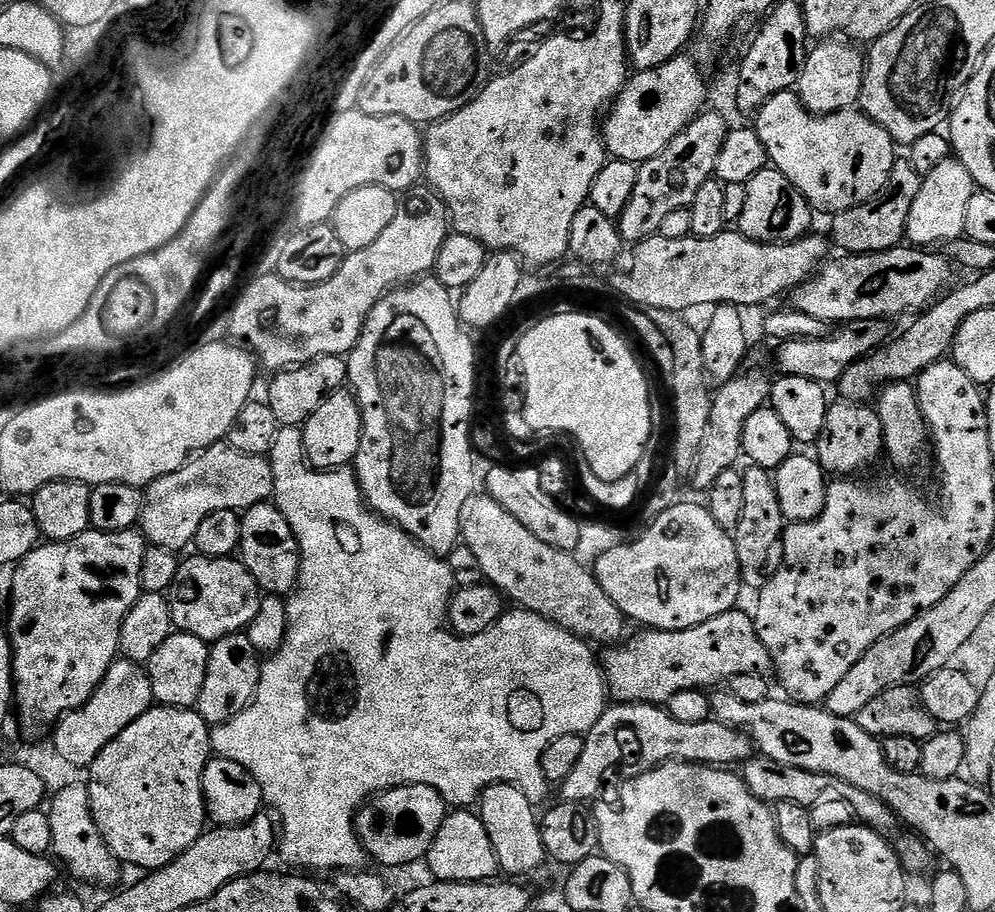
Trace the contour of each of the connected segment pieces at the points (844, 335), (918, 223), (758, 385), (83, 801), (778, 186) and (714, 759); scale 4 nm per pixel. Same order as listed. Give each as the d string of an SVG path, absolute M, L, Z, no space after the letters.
M866 318L865 320L850 320L839 325L837 332L829 331L823 336L802 338L801 340L785 340L776 352L776 368L780 376L797 376L810 378L818 383L831 386L842 378L844 371L851 364L875 352L877 348L888 343L887 319Z
M949 158L938 162L938 166L921 179L918 198L914 198L914 206L910 206L907 243L912 246L942 246L961 239L966 226L966 206L977 190L970 170L966 170L960 160Z
M746 370L737 373L737 376L728 380L727 383L719 385L715 391L707 436L696 456L696 463L690 474L692 486L700 491L700 494L705 493L723 471L733 468L739 463L742 456L742 428L746 419L769 401L771 385L771 378L769 379L764 373L758 370L752 372Z
M87 783L68 784L56 792L47 805L50 828L54 830L52 852L61 865L65 864L74 875L88 884L116 884L120 880L122 865L102 838L92 817L92 803Z
M766 167L754 178L750 178L744 185L746 190L746 206L742 210L738 221L738 230L746 238L757 240L763 244L788 244L791 240L800 240L809 235L814 217L814 209L808 199L797 190L782 174L774 167Z
M613 703L605 707L602 718L584 736L582 758L578 758L570 778L559 785L565 801L573 804L592 802L600 792L600 776L611 768L621 768L625 777L640 776L659 764L670 760L685 760L688 764L713 766L740 766L754 755L752 739L721 720L710 718L706 722L678 722L667 707L658 704Z

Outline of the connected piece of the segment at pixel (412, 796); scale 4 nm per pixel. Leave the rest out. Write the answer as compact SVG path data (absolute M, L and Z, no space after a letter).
M404 784L379 793L356 813L356 833L360 836L360 845L371 859L373 856L388 868L400 868L403 864L423 861L427 857L449 811L449 805L436 788L425 784Z

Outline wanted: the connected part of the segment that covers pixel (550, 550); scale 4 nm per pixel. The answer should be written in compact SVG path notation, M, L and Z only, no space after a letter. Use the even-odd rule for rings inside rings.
M474 494L466 502L460 519L462 543L474 550L482 565L485 581L503 592L513 605L553 620L560 628L585 641L601 640L604 646L625 639L626 618L610 602L606 590L596 581L591 567L583 568L571 552L559 552L546 542L538 542L518 518L498 506L487 494Z

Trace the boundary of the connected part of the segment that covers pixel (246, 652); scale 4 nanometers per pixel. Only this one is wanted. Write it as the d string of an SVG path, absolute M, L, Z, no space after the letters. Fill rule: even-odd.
M247 631L235 632L211 645L208 654L208 681L202 697L202 715L207 724L225 724L248 708L248 703L260 685L261 663L261 653L254 650Z

